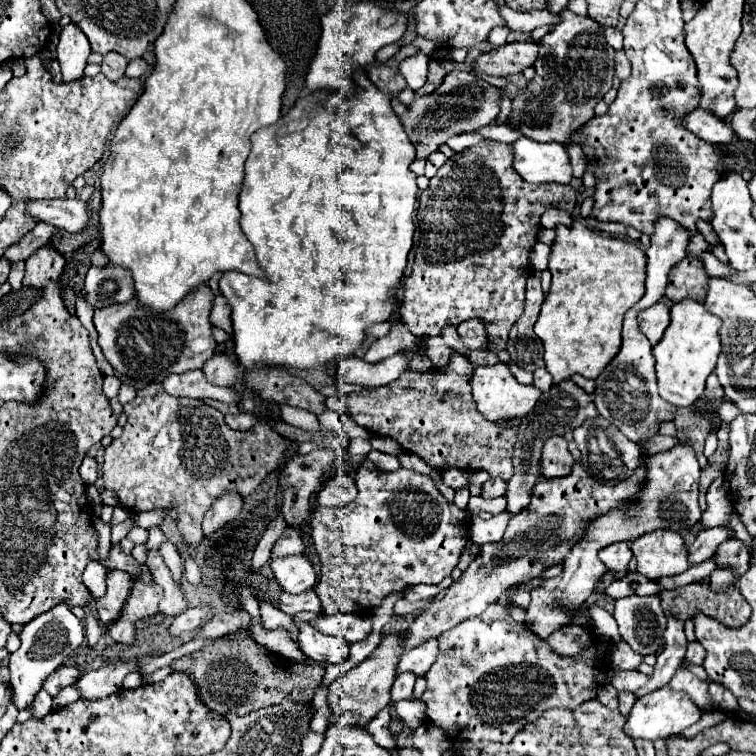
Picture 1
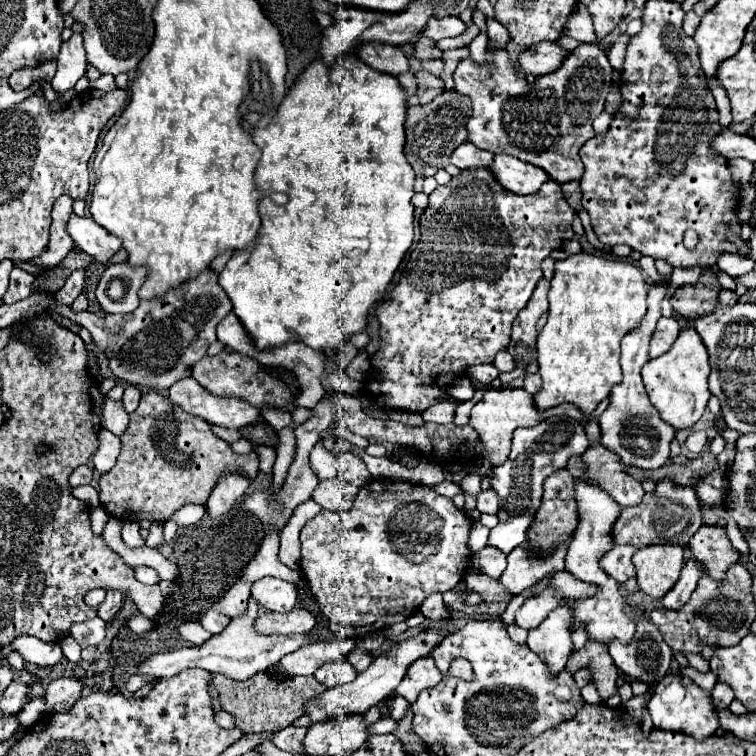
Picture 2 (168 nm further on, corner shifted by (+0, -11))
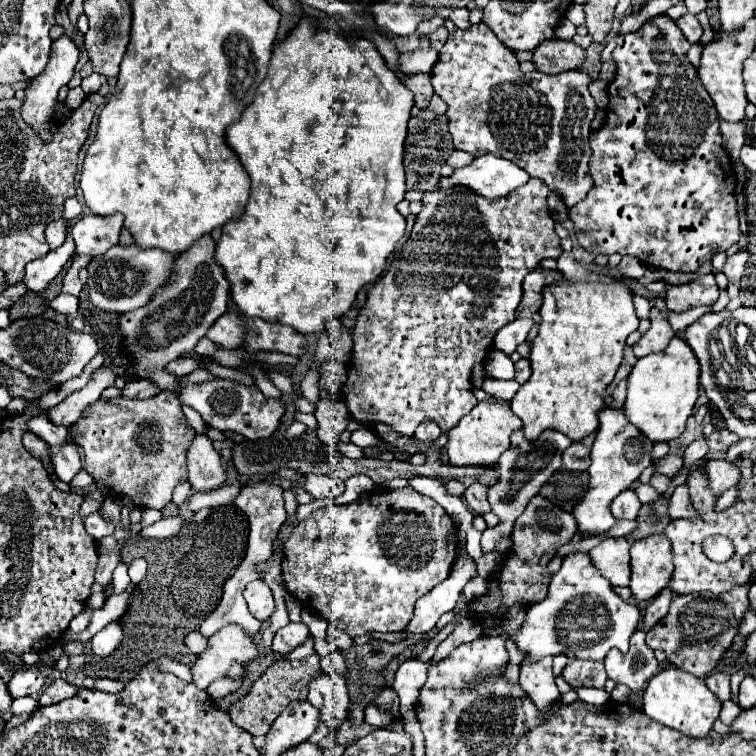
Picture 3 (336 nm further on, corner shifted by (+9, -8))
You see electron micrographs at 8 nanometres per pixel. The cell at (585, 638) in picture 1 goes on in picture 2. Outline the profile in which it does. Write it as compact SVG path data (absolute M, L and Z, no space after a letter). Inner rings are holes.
M586 641L586 645L580 651L572 651L566 663L566 669L570 673L578 671L580 667L590 667L592 669L592 681L602 697L602 701L610 699L618 687L616 687L616 665L610 659L606 645L598 641Z

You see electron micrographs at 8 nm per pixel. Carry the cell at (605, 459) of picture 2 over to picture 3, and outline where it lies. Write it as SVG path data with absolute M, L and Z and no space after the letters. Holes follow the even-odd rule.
M633 490L621 492L609 506L613 518L625 518L625 520L635 520L639 514L639 508L641 508L641 502Z

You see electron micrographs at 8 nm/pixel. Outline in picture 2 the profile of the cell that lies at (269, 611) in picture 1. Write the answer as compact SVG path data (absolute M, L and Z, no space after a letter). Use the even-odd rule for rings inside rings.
M256 445L255 448L260 459L260 470L265 474L271 474L276 460L275 449L263 445Z

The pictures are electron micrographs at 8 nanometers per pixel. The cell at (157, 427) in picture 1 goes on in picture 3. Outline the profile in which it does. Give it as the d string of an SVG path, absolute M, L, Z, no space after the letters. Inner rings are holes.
M161 392L159 396L147 400L131 400L131 398L111 398L89 404L81 418L69 428L75 444L81 444L85 454L85 470L99 482L111 488L115 496L129 496L137 508L155 508L161 510L171 502L171 492L179 480L187 476L185 468L185 448L191 444L195 432L189 428L181 404L175 394Z

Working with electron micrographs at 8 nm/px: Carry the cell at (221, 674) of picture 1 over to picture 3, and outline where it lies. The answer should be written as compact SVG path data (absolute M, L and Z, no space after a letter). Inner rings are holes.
M311 654L311 656L301 658L301 660L277 660L277 662L273 662L263 672L263 676L253 684L251 692L229 708L231 720L239 728L245 728L251 736L267 734L271 724L275 722L275 718L287 708L289 702L307 698L307 690L309 690L307 686L319 672L321 672L321 658L317 654Z

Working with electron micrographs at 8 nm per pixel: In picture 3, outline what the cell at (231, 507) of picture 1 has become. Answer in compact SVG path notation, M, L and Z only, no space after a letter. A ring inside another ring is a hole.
M195 434L187 448L187 472L191 486L199 492L221 488L229 480L219 452L205 434Z

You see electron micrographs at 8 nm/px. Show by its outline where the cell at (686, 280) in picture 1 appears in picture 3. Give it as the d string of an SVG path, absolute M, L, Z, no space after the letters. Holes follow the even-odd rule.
M699 276L691 284L669 286L665 304L671 312L685 312L693 306L711 306L719 298L719 288L715 284L715 276Z

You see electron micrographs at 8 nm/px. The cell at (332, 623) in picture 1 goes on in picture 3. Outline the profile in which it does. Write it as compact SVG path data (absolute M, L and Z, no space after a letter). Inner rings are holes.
M235 624L225 626L221 632L217 632L217 636L209 640L207 652L197 656L197 662L191 668L195 684L205 690L209 682L227 676L227 670L233 662L245 664L255 660L257 654L259 648L255 640L249 640L249 636L245 636L245 632L241 632L241 628Z

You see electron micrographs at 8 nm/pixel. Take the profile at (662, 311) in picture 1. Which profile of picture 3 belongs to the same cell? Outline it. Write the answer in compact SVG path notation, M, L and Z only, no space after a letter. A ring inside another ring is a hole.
M657 308L651 310L651 328L641 336L641 340L633 346L633 354L635 358L643 358L647 354L653 352L661 352L669 340L675 336L675 332L671 330L669 322L659 314Z

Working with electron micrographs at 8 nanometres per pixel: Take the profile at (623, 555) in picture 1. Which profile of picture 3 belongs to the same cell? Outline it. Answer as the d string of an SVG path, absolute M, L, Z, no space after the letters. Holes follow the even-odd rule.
M603 538L601 544L589 552L593 566L611 586L629 586L629 548L631 544L625 538Z

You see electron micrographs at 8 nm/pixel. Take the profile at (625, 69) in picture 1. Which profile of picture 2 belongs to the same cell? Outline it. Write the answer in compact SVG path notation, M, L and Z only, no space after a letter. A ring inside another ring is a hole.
M622 35L618 41L616 41L616 45L610 49L610 53L608 53L608 59L610 59L610 63L612 63L612 67L614 69L622 69L622 63L624 63L624 47L626 47L626 43L629 43L630 37L626 35Z

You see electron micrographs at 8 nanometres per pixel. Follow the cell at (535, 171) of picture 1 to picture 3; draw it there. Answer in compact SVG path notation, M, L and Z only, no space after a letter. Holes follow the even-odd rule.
M485 154L475 158L469 166L455 170L451 176L441 177L439 187L463 186L487 200L495 200L507 196L515 188L523 186L527 180L527 172L511 160Z

